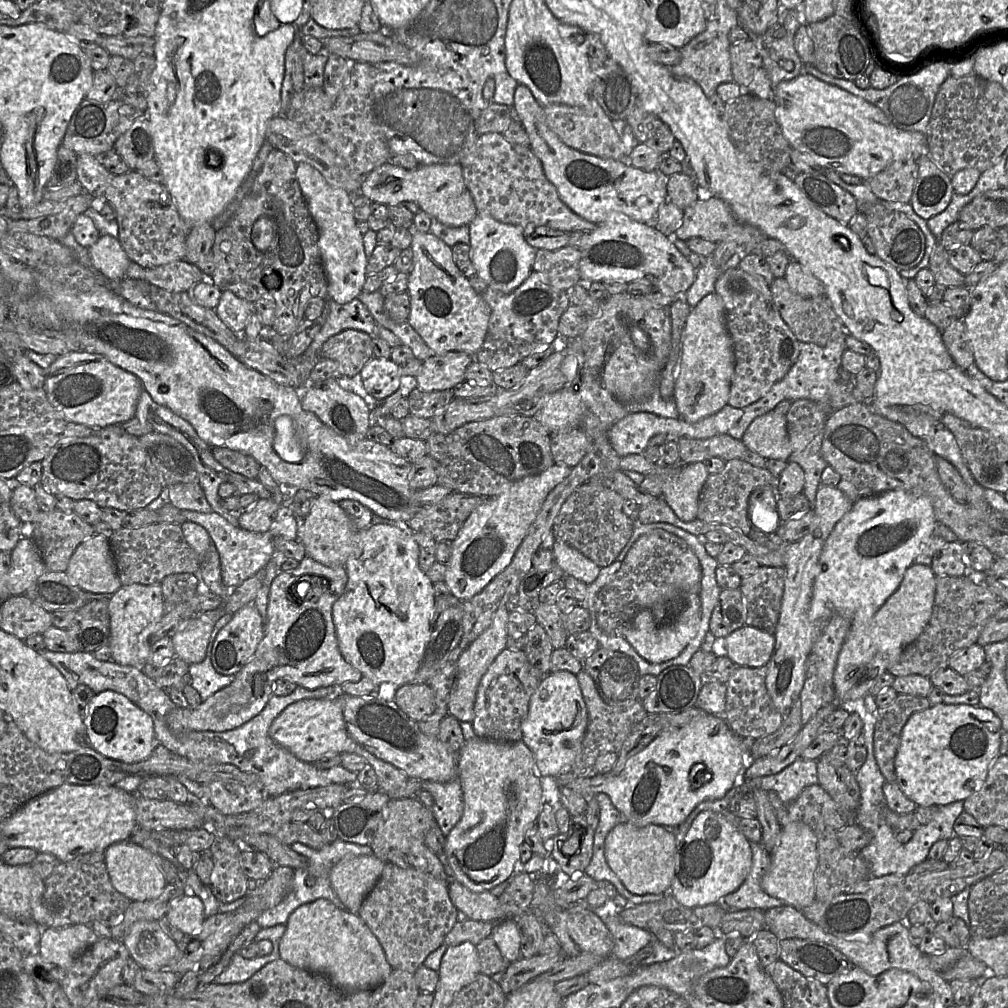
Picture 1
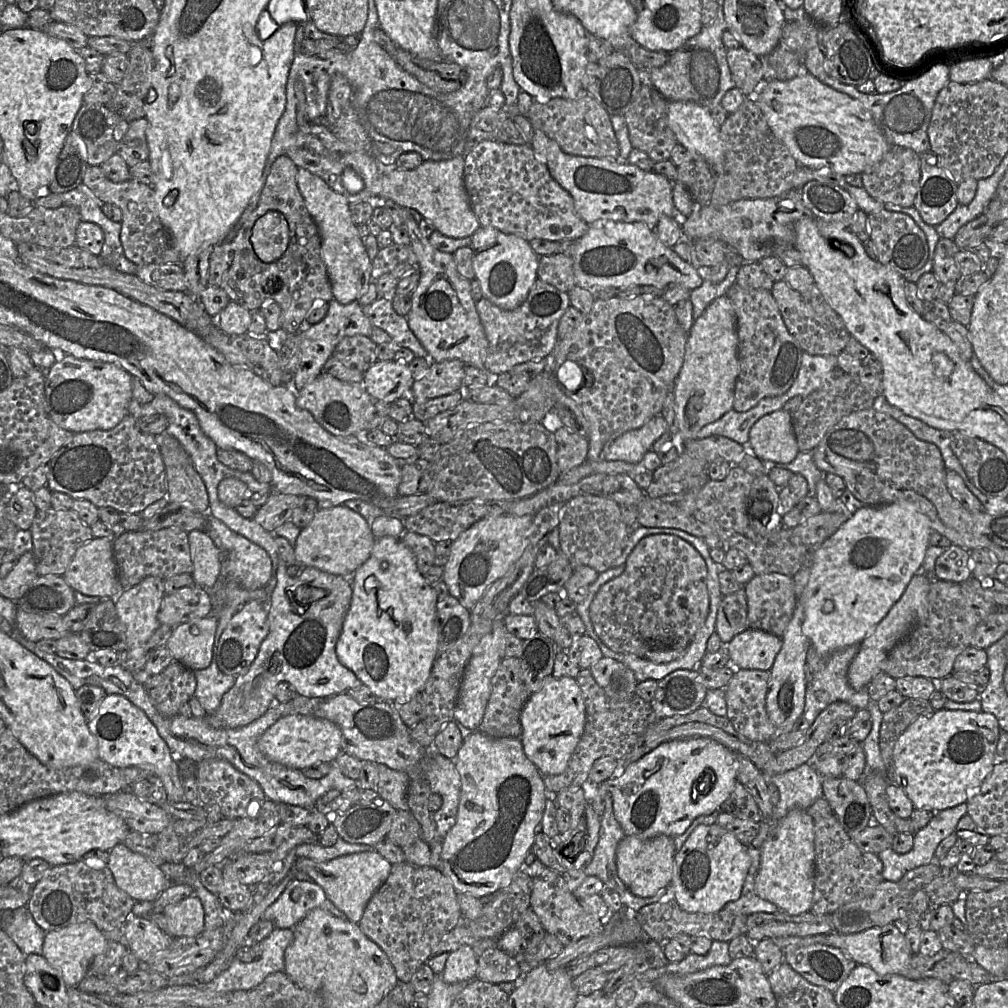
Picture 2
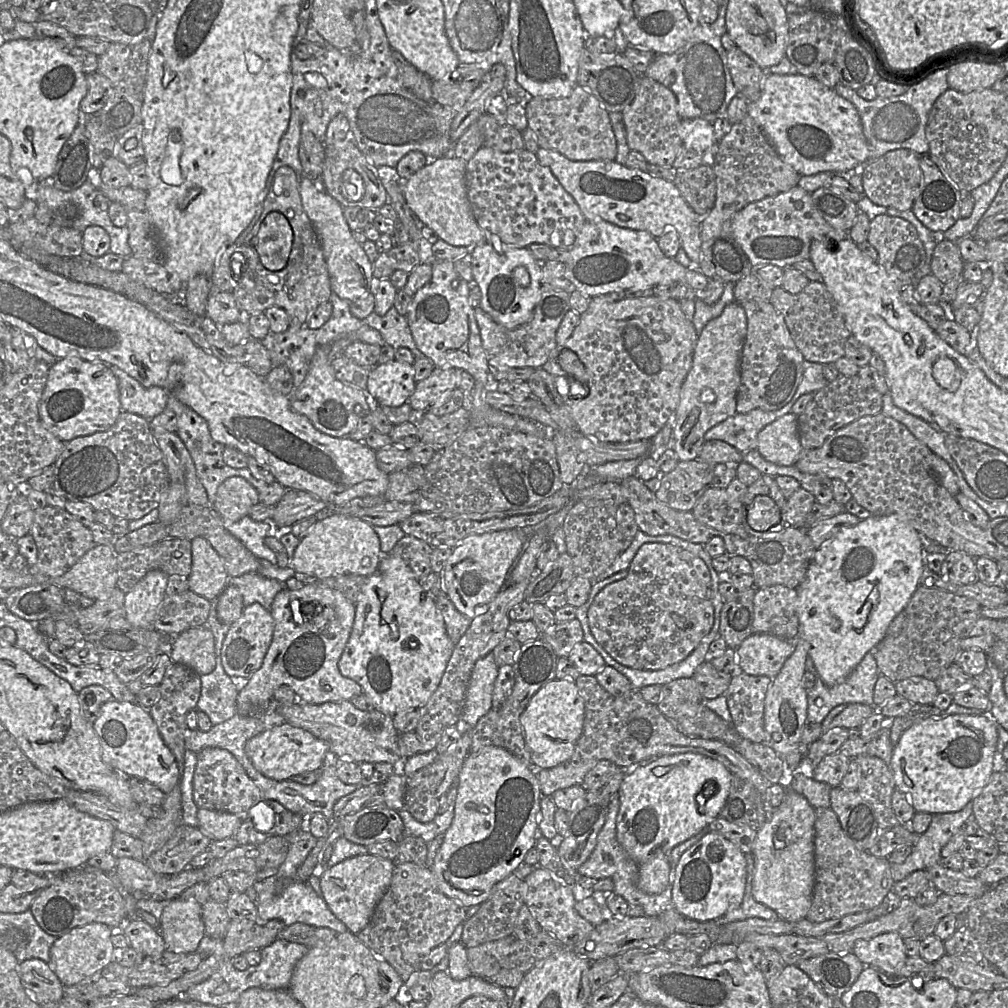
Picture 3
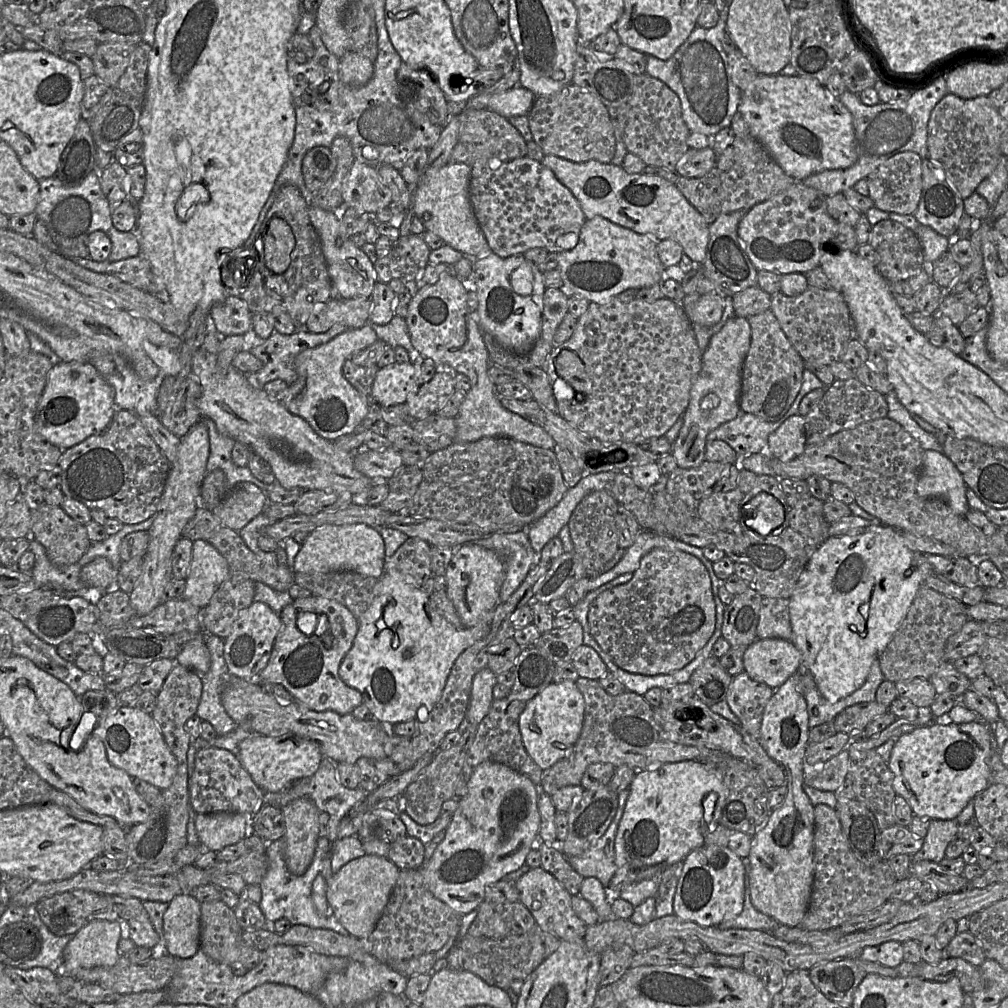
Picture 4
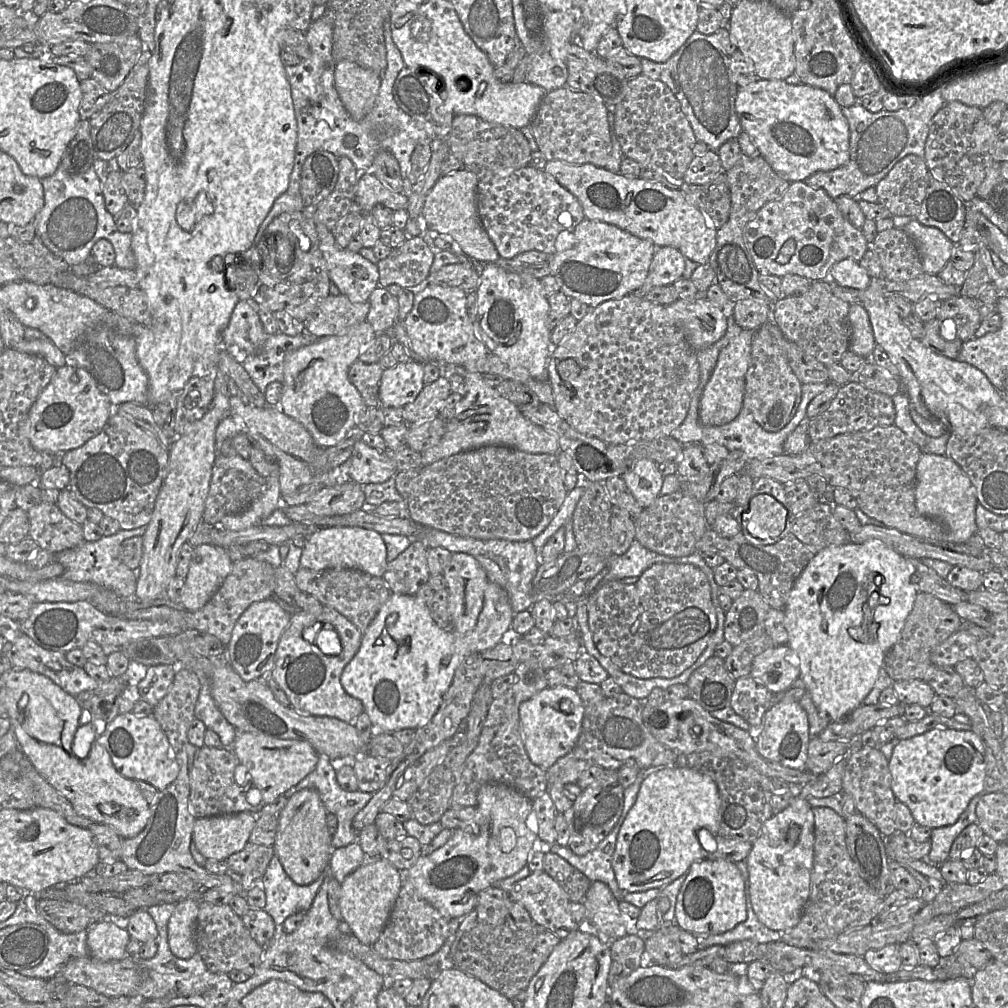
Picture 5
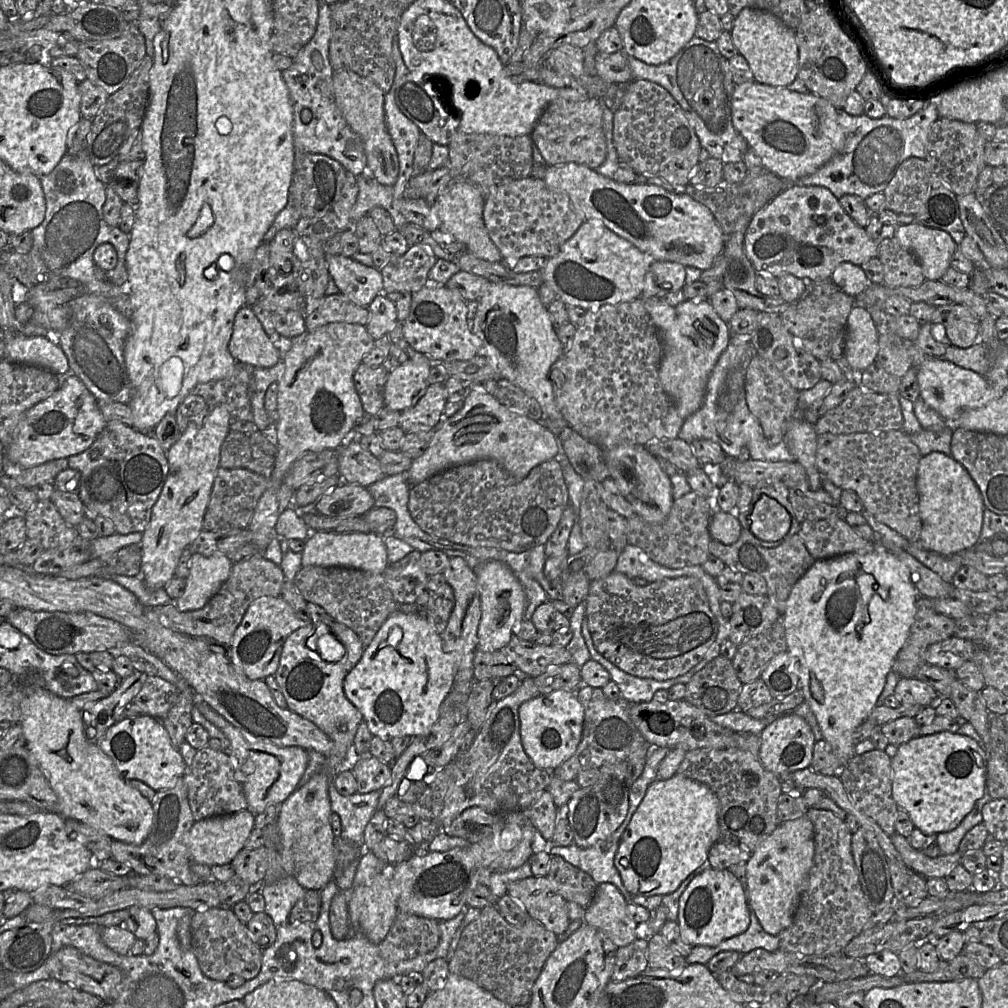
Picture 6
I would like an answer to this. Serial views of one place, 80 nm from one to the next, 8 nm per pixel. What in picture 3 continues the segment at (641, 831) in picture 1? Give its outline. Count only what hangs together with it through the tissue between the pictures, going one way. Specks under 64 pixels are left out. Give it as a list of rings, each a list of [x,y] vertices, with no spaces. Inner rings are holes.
[[[655,850],[644,862],[638,865],[637,887],[647,894],[659,894],[673,883],[673,870],[668,854]]]

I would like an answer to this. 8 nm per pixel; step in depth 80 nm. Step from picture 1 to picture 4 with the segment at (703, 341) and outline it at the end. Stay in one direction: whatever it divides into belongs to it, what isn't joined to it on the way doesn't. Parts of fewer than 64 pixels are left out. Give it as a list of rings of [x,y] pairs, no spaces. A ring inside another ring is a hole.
[[[734,315],[715,333],[701,356],[701,370],[690,389],[689,404],[683,424],[672,444],[672,455],[680,468],[695,468],[705,461],[707,434],[733,420],[740,410],[742,369],[751,343],[748,319]]]

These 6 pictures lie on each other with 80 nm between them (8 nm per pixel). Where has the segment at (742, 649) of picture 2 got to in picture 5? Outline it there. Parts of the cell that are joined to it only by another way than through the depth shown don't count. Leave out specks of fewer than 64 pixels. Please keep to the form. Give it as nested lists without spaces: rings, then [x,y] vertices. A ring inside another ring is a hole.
[[[776,645],[755,657],[749,676],[773,694],[785,693],[800,677],[798,659],[788,645]]]

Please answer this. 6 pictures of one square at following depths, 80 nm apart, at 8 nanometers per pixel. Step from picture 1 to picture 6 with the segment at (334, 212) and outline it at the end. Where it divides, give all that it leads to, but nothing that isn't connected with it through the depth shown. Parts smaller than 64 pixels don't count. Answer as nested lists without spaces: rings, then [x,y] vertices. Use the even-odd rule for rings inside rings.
[[[341,254],[325,255],[329,276],[338,286],[340,293],[360,306],[368,307],[379,293],[386,293],[383,289],[383,277],[375,267],[368,267]]]

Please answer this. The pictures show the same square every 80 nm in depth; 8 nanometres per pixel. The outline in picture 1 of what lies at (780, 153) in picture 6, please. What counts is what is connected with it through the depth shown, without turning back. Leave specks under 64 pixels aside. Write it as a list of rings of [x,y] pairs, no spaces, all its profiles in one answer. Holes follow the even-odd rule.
[[[802,73],[791,80],[781,81],[773,93],[775,117],[791,148],[810,155],[824,168],[838,174],[850,174],[866,180],[897,161],[918,160],[928,154],[927,135],[896,128],[875,105],[837,86],[823,82],[811,74]]]

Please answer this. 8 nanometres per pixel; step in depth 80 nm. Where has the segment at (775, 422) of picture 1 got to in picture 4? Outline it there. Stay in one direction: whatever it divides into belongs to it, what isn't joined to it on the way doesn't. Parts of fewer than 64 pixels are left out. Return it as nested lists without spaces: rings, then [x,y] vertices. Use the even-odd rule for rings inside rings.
[[[804,417],[786,418],[768,437],[768,453],[783,462],[798,457],[806,447]]]

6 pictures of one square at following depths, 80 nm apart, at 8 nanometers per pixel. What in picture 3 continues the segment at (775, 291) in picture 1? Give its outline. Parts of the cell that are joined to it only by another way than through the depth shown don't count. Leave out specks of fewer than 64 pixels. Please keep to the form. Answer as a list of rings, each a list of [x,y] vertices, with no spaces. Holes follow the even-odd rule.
[[[810,281],[797,294],[787,292],[782,286],[772,291],[771,304],[787,325],[792,339],[805,360],[820,364],[835,363],[845,355],[845,344],[851,336],[843,315],[823,282]]]

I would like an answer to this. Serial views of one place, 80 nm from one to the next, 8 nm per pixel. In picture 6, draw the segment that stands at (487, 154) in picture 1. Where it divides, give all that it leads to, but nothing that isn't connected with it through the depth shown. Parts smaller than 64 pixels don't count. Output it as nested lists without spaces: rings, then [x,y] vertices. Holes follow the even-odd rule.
[[[532,176],[496,185],[484,200],[483,217],[503,258],[553,257],[585,221],[567,193],[553,190],[544,179]]]

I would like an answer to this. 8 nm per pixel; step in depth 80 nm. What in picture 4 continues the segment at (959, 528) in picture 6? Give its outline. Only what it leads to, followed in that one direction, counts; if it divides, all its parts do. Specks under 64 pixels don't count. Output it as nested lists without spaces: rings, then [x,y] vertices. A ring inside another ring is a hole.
[[[925,450],[916,485],[924,499],[941,498],[958,515],[965,517],[970,507],[966,498],[967,485],[954,463],[943,453]]]

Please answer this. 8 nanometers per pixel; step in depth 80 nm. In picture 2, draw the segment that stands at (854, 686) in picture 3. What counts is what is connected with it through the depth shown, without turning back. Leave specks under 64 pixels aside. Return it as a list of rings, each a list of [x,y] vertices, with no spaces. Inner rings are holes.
[[[853,644],[851,646],[844,647],[838,651],[835,651],[828,657],[822,657],[818,654],[816,649],[810,645],[806,663],[812,668],[813,677],[806,685],[805,693],[805,706],[803,716],[810,724],[814,722],[817,716],[830,704],[834,702],[846,702],[859,709],[866,709],[870,701],[868,687],[864,687],[860,690],[855,690],[851,687],[848,681],[847,673],[848,668],[858,653],[859,644]],[[818,690],[823,690],[828,693],[828,700],[820,701],[816,698],[815,693]]]

